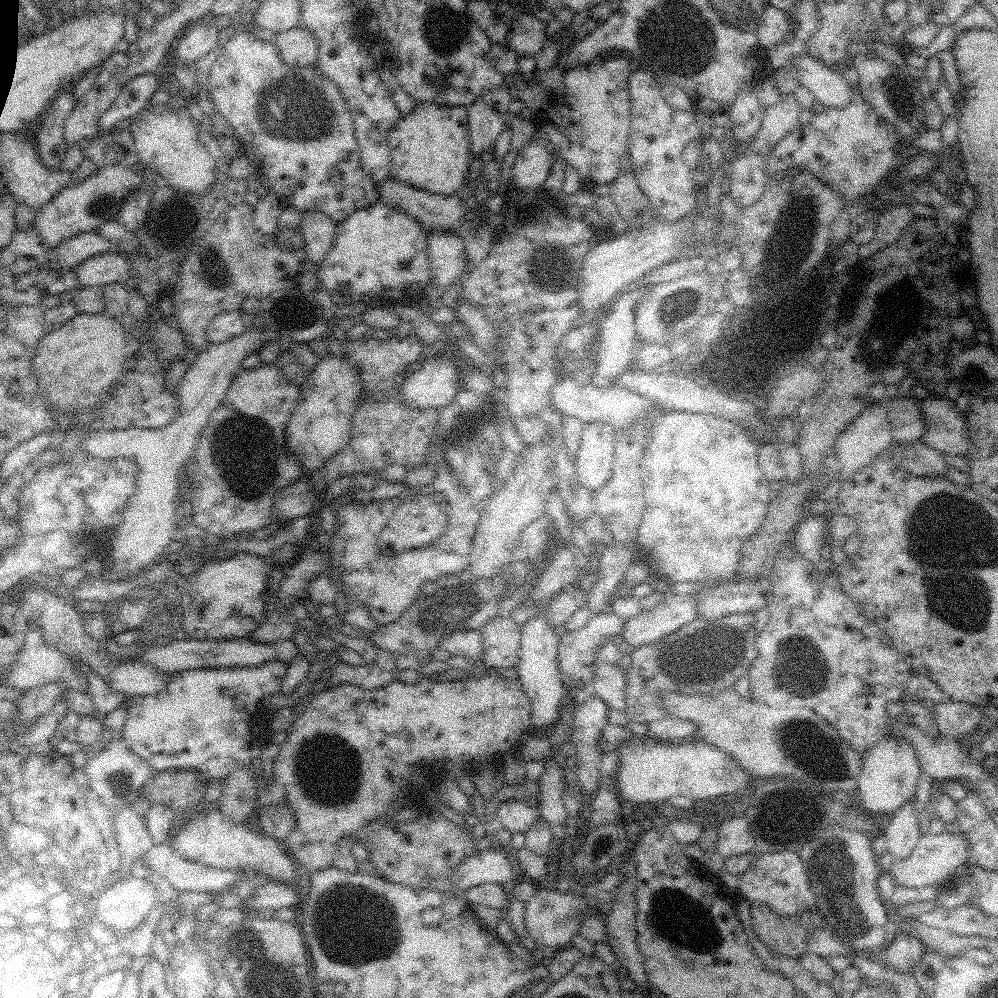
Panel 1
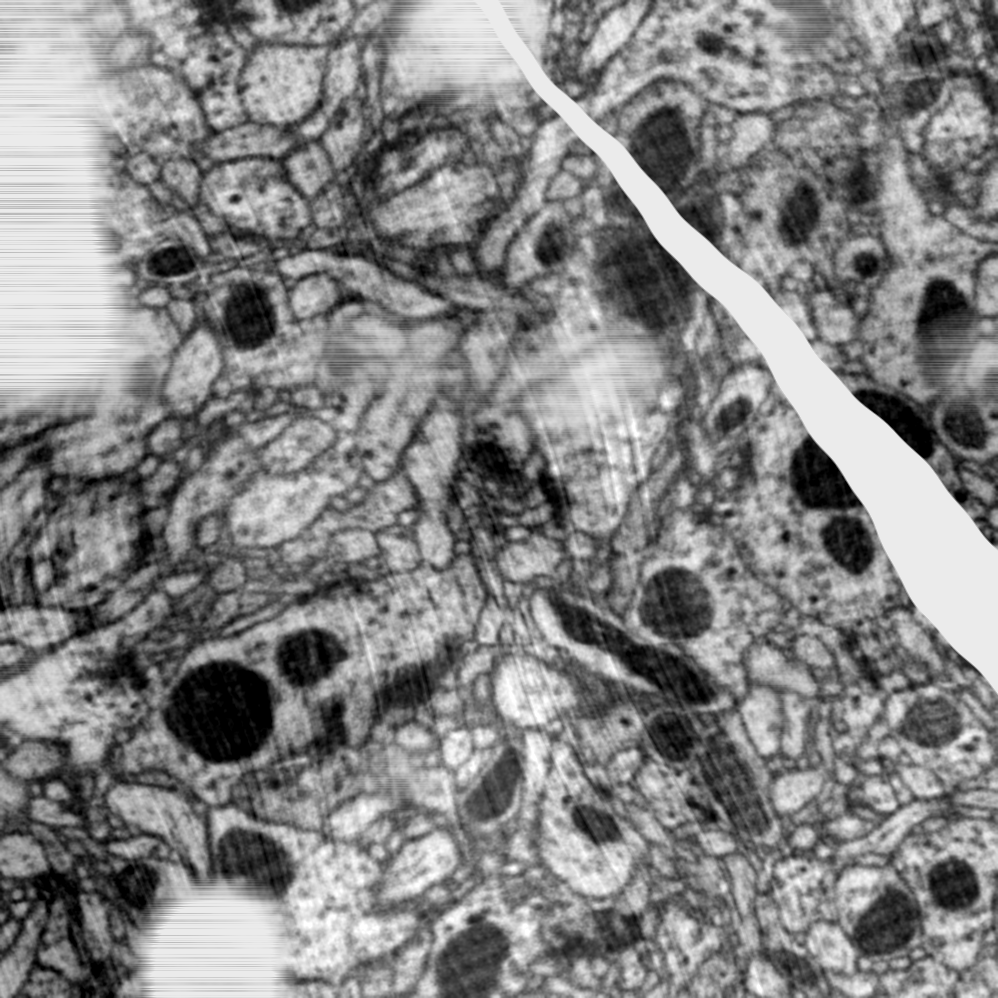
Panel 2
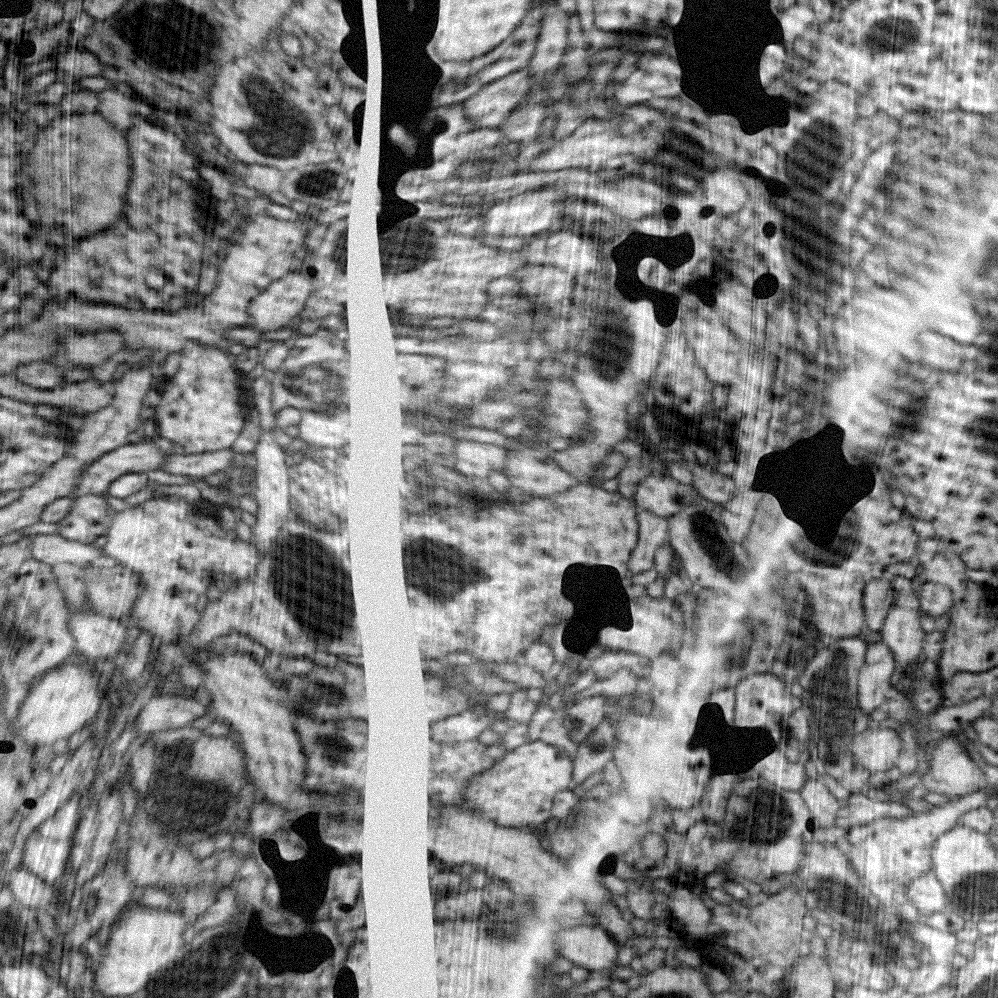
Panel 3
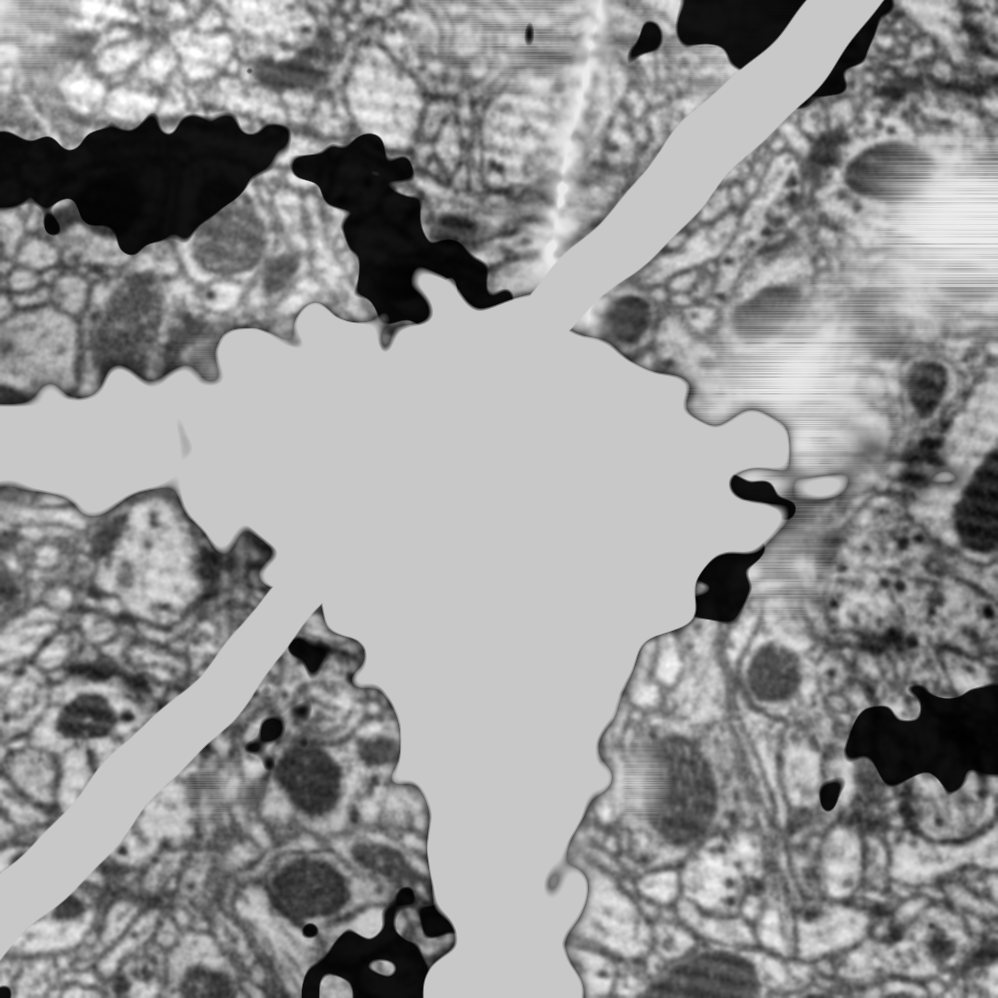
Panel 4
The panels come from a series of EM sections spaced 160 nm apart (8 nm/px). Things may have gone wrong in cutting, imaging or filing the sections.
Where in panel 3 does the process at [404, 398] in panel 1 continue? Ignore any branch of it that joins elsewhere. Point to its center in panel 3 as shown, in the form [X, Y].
[525, 214]

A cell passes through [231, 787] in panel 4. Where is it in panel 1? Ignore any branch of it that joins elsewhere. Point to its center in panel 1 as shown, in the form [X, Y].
[212, 721]

